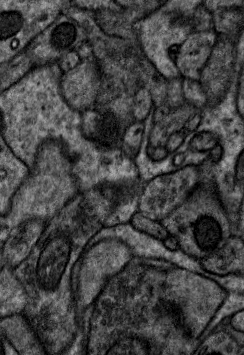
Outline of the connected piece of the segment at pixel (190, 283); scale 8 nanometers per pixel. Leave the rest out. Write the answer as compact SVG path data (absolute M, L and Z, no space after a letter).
M133 257L127 265L145 265L166 271L165 300L179 309L180 322L192 338L201 335L227 296L227 292L215 281L163 259Z

